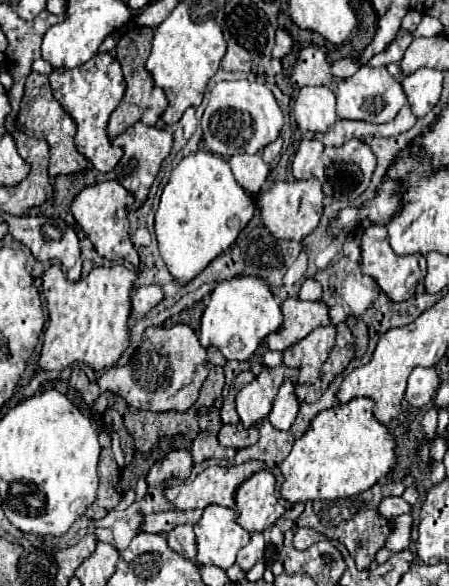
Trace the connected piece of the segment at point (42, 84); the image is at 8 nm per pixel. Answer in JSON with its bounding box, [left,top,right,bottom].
[24,71,88,177]

